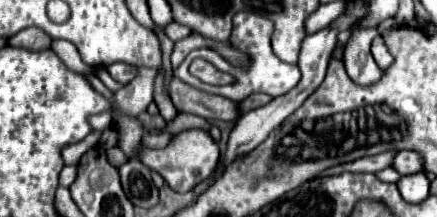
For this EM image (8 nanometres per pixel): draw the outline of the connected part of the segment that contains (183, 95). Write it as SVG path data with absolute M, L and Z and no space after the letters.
M172 75L168 91L170 91L170 99L178 111L196 113L210 121L214 121L214 119L232 121L238 117L238 109L236 109L234 101L220 97L220 95L204 93L200 89L192 89L190 85L184 85L184 81L178 81L178 77L174 77L174 75Z

